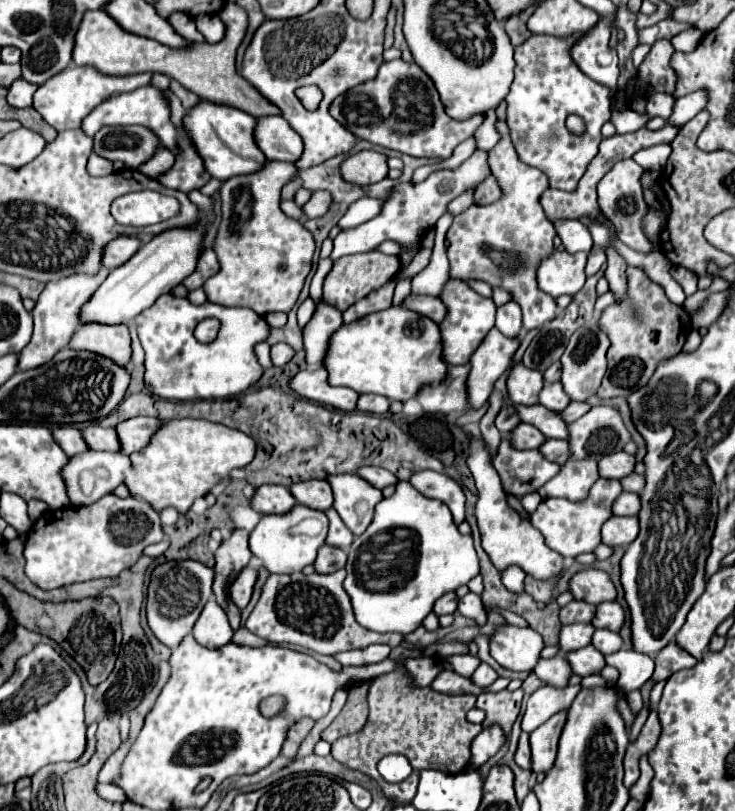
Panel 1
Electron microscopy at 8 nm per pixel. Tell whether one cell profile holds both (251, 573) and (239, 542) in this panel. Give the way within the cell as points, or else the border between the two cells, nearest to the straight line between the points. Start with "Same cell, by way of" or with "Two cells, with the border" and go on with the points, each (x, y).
Two cells, with the border (242, 610), (230, 599), (228, 589), (230, 583), (237, 579), (239, 574), (245, 569), (245, 566), (247, 566)

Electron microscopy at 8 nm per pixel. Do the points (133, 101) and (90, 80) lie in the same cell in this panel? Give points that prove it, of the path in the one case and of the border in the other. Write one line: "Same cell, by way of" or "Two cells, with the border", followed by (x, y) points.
Two cells, with the border (81, 129), (83, 120), (97, 106), (102, 105), (109, 98), (112, 98), (114, 95), (138, 90), (151, 83)

